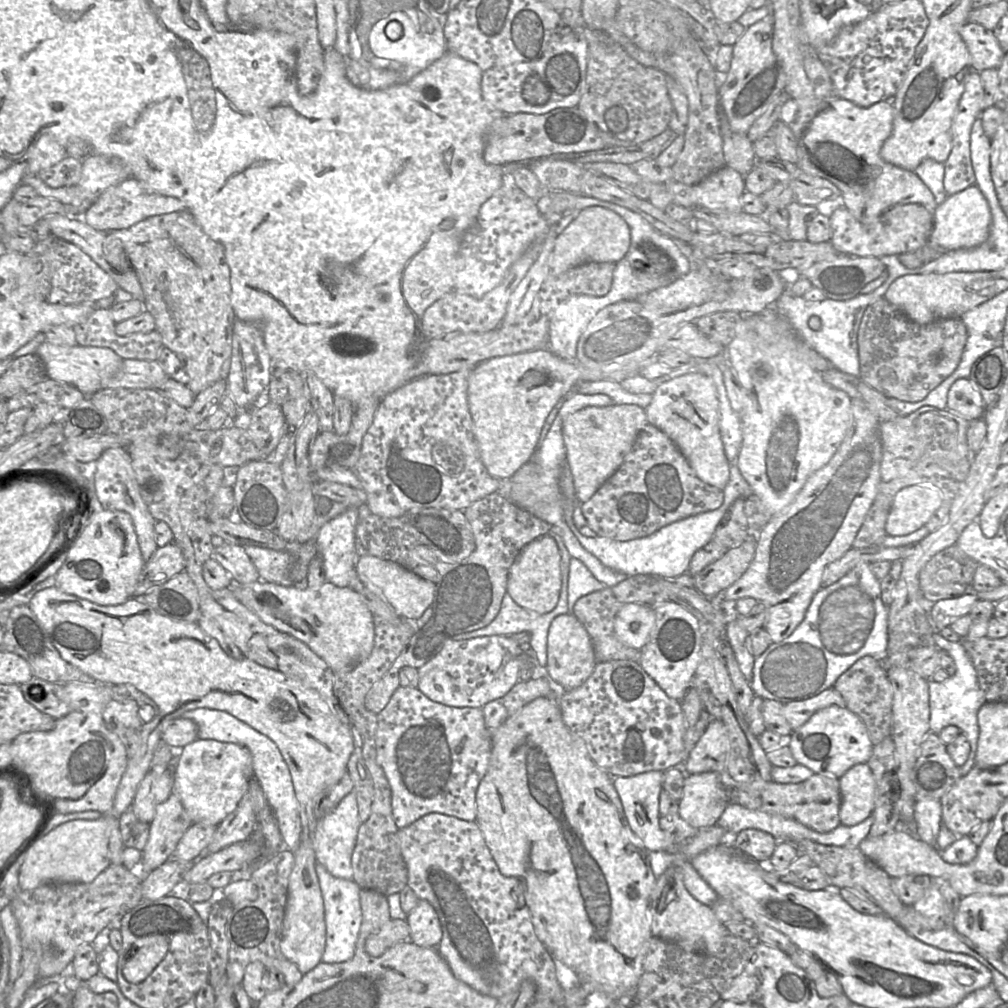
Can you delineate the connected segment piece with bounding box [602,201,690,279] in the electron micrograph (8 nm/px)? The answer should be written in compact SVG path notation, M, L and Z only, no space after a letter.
M603 201L602 208L611 208L617 211L617 214L628 225L631 236L635 241L643 242L643 245L648 245L654 249L663 250L672 255L678 266L674 270L673 275L675 279L686 274L687 269L690 269L690 262L686 256L681 252L675 242L656 229L653 228L640 214L633 212L622 206L611 204Z

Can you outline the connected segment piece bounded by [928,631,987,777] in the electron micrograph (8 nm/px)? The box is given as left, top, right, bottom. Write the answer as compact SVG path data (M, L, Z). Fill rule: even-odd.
M933 632L933 638L935 645L948 652L948 654L954 659L956 664L956 672L947 680L937 682L930 679L929 685L929 703L930 703L930 732L936 735L940 734L940 731L948 726L955 725L961 729L962 733L967 737L970 742L970 753L967 761L960 769L960 776L965 776L969 773L971 768L975 766L975 757L978 748L979 740L979 724L978 724L978 711L980 707L987 701L983 690L981 689L976 669L971 660L970 655L965 649L962 641L950 641L937 633Z

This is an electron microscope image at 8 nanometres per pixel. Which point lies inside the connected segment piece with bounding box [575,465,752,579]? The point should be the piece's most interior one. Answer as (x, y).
(668, 552)

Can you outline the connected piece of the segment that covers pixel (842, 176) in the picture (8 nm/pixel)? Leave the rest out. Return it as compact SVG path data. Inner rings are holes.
M837 96L824 99L802 99L802 100L789 99L782 106L779 118L779 121L784 122L791 129L791 131L795 136L797 143L797 159L798 159L796 162L797 167L809 176L819 177L828 180L832 184L834 184L841 191L843 207L847 209L849 212L851 212L851 214L859 222L867 226L870 226L874 222L876 222L879 219L880 214L884 212L886 209L889 209L896 205L921 204L925 206L930 212L933 212L939 205L930 189L923 183L923 181L914 172L904 170L902 168L889 164L882 159L880 155L880 150L882 148L883 143L891 135L891 132L893 130L893 120L894 120L894 107L891 101L881 101L869 107L861 107L854 104L853 102L841 99Z

